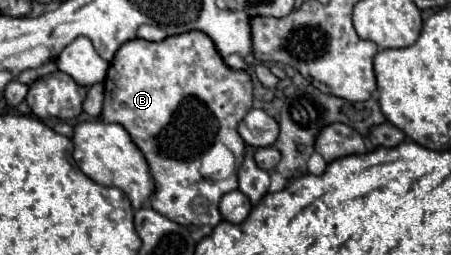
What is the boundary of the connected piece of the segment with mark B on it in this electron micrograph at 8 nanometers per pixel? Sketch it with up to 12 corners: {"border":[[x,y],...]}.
{"border":[[207,34],[125,42],[101,120],[121,124],[149,164],[149,206],[217,226],[237,182],[199,158],[237,124],[249,74]]}

